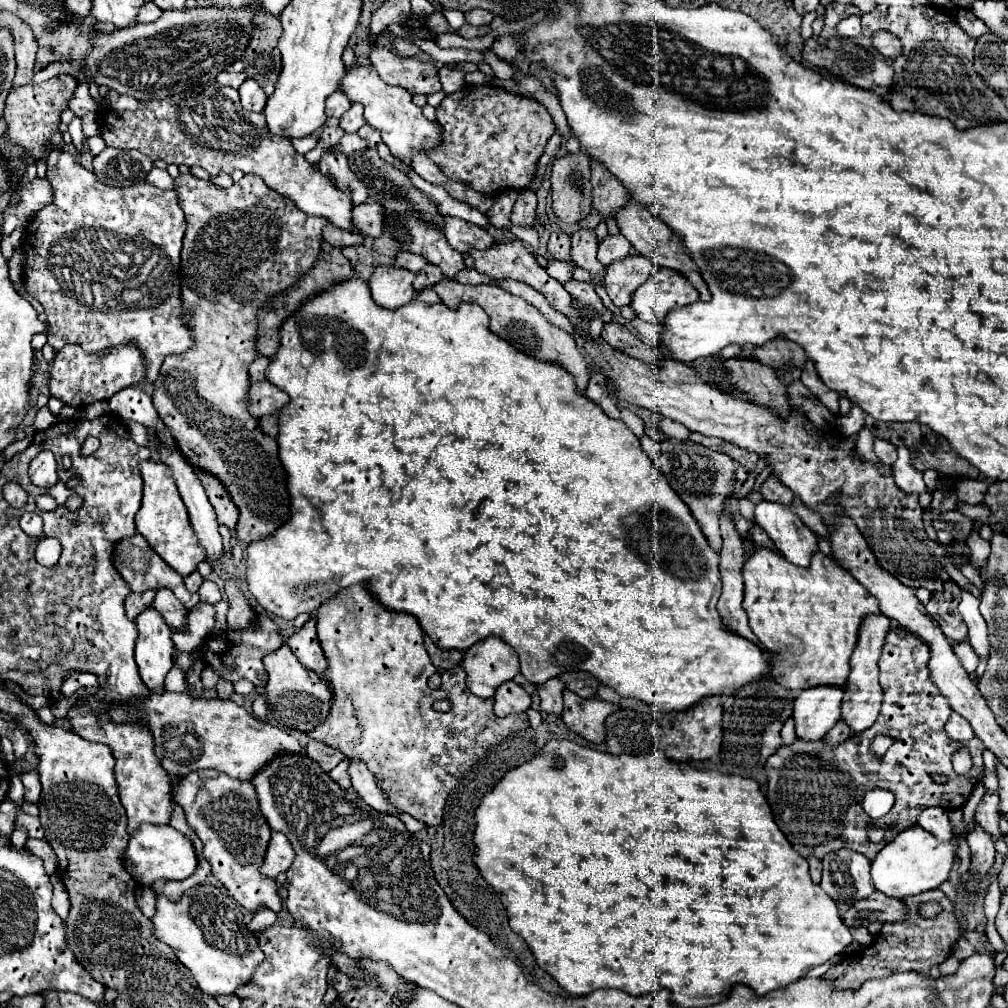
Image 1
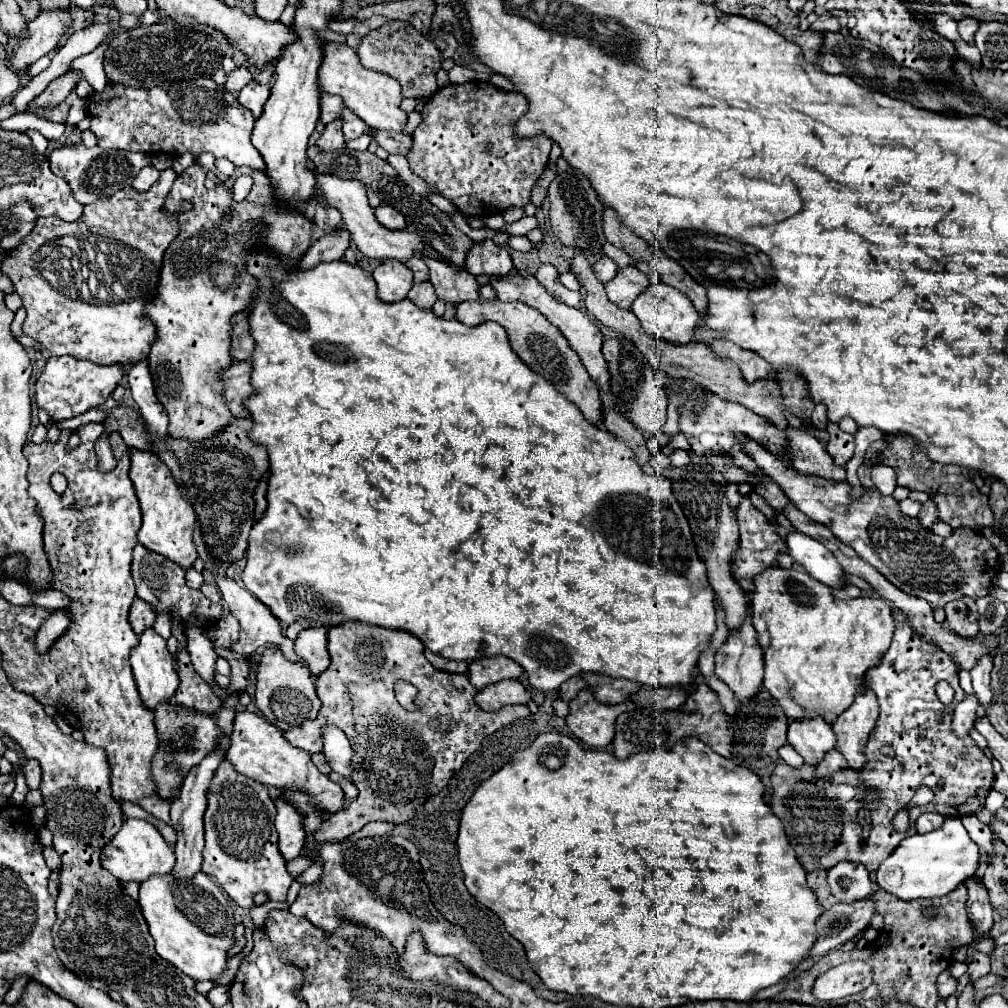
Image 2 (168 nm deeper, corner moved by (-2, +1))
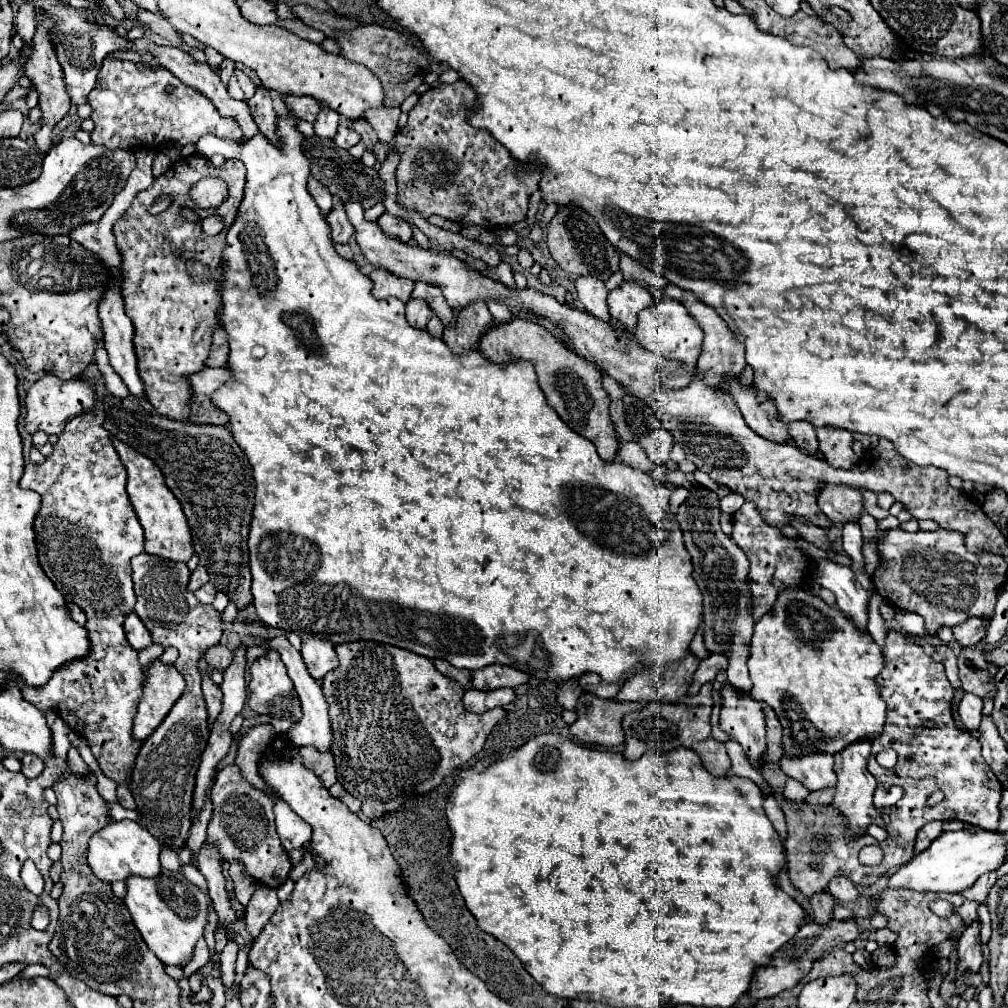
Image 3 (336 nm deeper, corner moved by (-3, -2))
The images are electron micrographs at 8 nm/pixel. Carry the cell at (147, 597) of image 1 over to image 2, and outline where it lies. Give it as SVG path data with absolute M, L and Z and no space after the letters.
M136 598L134 602L132 602L132 606L130 606L130 626L132 626L132 630L140 636L146 628L152 628L152 624L154 624L154 620L156 620L156 614L154 612L150 612L152 608L146 604L146 602L142 602L140 598Z

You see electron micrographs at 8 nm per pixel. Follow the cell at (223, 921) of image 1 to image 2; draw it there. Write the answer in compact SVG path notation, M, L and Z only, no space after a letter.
M198 872L198 876L190 880L174 880L172 874L166 876L150 876L150 880L144 880L140 884L138 904L142 910L142 916L146 918L150 936L156 942L156 952L164 960L168 960L174 968L188 974L194 980L216 980L226 970L228 960L228 948L234 944L234 912L230 906L228 896L222 892L222 888L204 872Z

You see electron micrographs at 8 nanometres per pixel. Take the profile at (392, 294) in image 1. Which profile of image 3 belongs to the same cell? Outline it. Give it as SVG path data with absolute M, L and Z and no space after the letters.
M375 269L371 275L373 281L373 297L375 299L387 299L387 297L397 297L401 301L407 301L411 291L413 291L413 283L409 279L397 277L387 269Z

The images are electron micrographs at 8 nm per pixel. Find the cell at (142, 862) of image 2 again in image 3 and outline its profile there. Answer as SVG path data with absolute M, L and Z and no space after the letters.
M111 821L107 827L99 829L91 841L89 841L89 853L87 853L87 863L93 869L93 873L105 881L125 881L131 875L137 877L157 877L161 873L161 861L159 861L159 841L151 837L151 833L137 825L135 821Z

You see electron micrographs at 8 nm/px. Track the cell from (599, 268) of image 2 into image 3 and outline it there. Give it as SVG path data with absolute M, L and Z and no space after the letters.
M581 275L575 281L577 287L577 297L583 303L585 311L591 313L597 319L607 321L609 311L607 311L607 287L603 279L591 277L591 275Z

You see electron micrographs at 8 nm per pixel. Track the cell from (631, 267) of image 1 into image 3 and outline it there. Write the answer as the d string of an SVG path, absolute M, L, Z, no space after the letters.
M623 281L617 289L609 291L607 303L609 313L615 317L627 331L633 331L637 325L637 315L651 303L651 293L647 287L635 281Z

